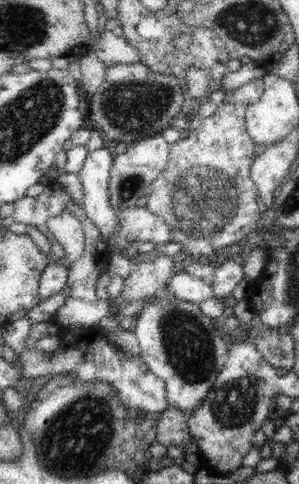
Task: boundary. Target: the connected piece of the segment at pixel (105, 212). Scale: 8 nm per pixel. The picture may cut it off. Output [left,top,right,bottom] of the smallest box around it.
[78,149,121,238]

